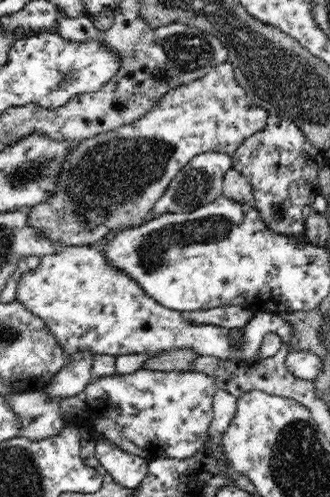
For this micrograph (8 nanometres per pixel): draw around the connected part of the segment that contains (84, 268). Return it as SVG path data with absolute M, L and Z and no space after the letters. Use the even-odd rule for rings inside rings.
M65 246L56 254L41 257L41 262L33 269L22 274L16 290L17 300L45 321L48 329L62 346L64 353L70 355L78 351L91 351L96 354L110 354L123 356L128 354L150 354L150 357L160 355L174 348L190 348L202 356L214 356L232 362L259 362L258 352L262 338L266 333L276 333L282 343L288 344L293 329L281 316L266 311L254 313L254 317L246 323L244 328L244 343L231 343L229 328L217 325L190 325L184 321L180 311L168 309L160 305L131 277L123 271L112 267L105 258L102 249L93 246Z

